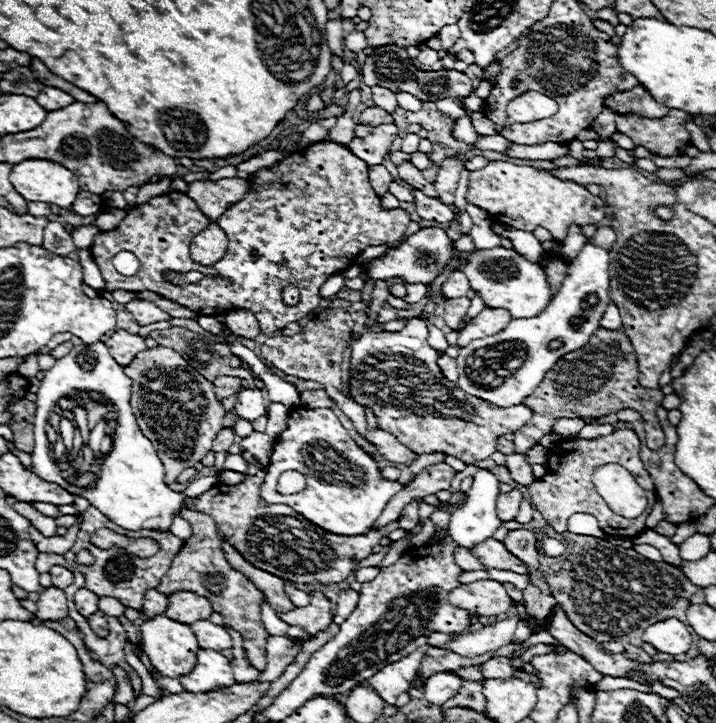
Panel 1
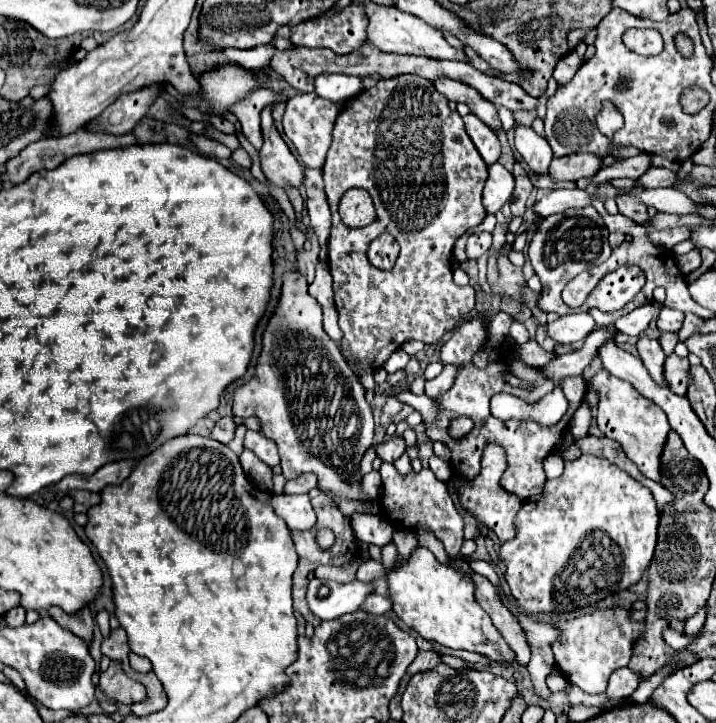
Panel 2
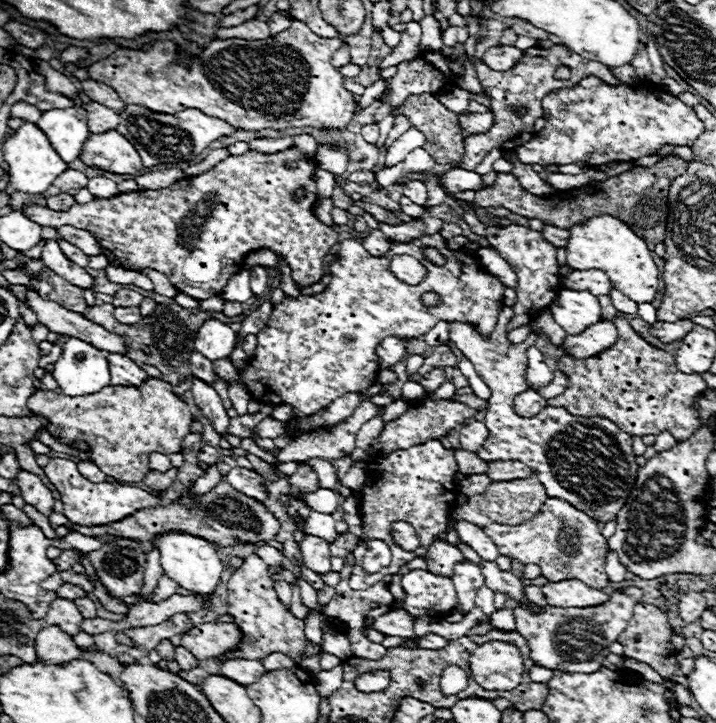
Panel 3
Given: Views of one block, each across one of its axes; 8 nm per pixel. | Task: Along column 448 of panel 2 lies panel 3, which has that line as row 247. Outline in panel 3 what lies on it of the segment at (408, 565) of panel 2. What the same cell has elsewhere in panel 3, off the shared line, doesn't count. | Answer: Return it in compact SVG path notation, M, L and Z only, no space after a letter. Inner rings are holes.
M596 216L584 224L570 228L572 238L568 240L568 266L574 270L602 270L612 280L612 286L626 294L636 304L654 302L658 286L658 266L654 264L652 252L646 242L636 236L624 222L618 222L614 216Z

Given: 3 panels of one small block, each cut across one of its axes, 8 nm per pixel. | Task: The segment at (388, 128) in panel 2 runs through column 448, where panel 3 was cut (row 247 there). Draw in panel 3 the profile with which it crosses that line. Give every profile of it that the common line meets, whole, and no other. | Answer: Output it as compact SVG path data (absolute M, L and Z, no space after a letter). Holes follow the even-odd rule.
M288 148L276 154L246 152L242 156L230 156L216 164L212 170L184 178L170 188L162 190L138 190L130 194L118 194L114 198L94 198L88 204L74 204L68 212L54 212L50 208L28 204L26 216L40 226L80 226L96 234L100 246L110 248L118 260L130 264L132 268L152 268L168 276L168 280L184 294L206 300L224 290L230 276L242 270L244 256L248 252L268 248L274 254L284 256L292 268L294 282L310 286L318 282L324 274L324 256L334 244L338 244L338 234L316 220L312 204L316 202L316 186L312 182L312 172L316 168L314 160L302 160L302 154L296 148ZM286 162L296 162L296 168L288 168ZM304 188L304 198L294 200L294 190Z

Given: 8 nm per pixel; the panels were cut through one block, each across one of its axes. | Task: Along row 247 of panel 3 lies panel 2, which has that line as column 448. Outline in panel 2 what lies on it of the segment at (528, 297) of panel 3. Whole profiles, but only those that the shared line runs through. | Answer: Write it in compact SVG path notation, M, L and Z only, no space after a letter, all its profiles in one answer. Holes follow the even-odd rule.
M384 462L380 466L380 474L384 484L384 490L380 496L384 516L402 530L410 530L416 524L424 524L436 534L436 538L444 542L446 552L452 558L456 558L460 554L460 546L464 540L464 534L462 534L464 524L462 524L462 516L458 514L452 502L448 486L442 480L438 480L430 468L422 468L420 472L410 472L408 476L400 476L392 464Z

